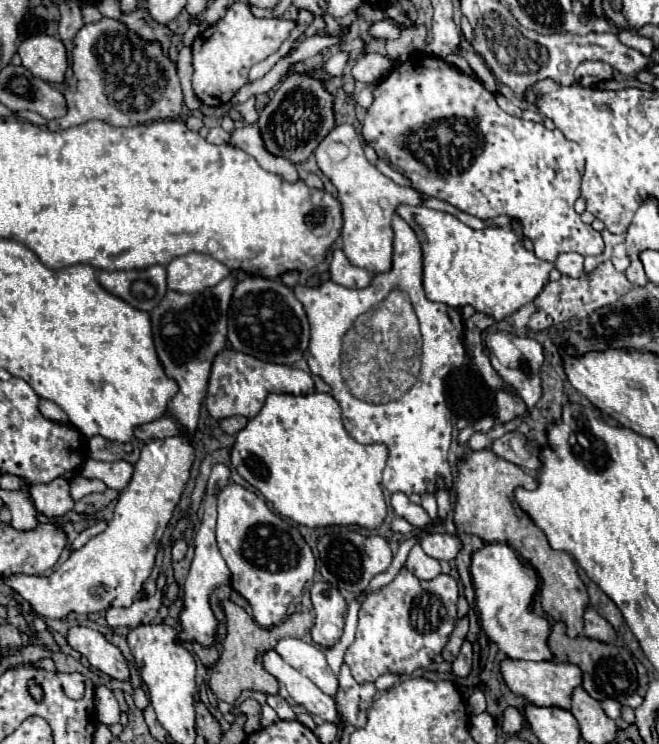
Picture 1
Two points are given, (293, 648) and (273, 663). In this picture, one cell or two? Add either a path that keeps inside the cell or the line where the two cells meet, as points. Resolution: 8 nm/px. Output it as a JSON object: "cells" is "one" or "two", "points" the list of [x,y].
{"cells":"two","points":[[275,648],[276,653],[288,665],[291,665],[294,669],[300,671],[302,675],[308,677],[326,695],[335,698]]}

